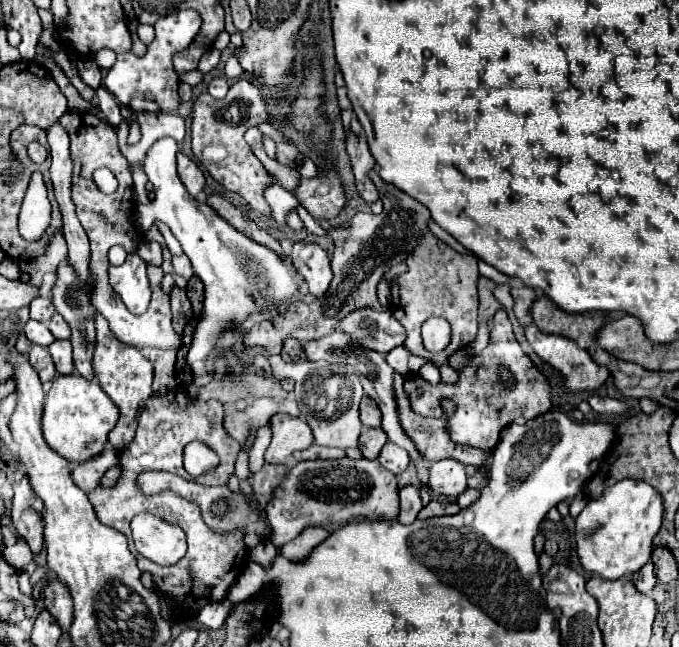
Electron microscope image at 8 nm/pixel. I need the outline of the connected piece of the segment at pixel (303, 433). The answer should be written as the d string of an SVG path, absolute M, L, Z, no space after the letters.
M276 413L272 417L272 443L264 459L268 463L286 463L294 451L304 451L312 445L312 431L300 417Z

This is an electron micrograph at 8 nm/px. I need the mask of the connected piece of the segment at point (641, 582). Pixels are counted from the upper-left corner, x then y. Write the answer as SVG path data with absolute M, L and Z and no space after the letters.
M650 561L650 563L646 563L646 567L642 567L640 571L636 571L634 573L634 585L636 585L636 589L640 591L640 593L648 593L654 585L656 585L656 571L654 571L654 563Z

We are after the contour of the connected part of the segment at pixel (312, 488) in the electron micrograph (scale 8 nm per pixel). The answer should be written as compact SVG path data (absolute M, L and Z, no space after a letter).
M348 457L336 461L302 461L296 463L286 481L274 489L270 503L266 505L266 515L272 525L272 545L280 549L284 543L292 541L304 527L310 525L344 525L354 519L396 519L400 513L398 501L398 481L396 477L386 471L378 461L358 459L352 461Z

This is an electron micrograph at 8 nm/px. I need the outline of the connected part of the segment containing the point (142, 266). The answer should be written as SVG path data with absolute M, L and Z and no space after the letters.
M130 253L120 267L110 265L108 279L114 293L118 293L124 305L130 307L130 313L142 315L148 309L152 291L150 291L146 263L140 257Z

